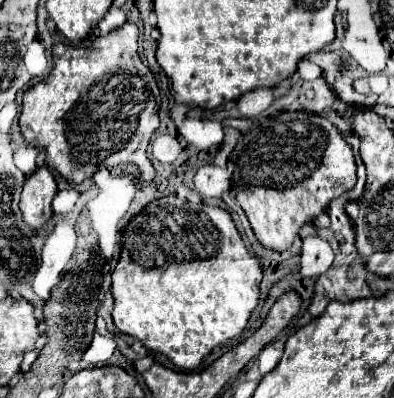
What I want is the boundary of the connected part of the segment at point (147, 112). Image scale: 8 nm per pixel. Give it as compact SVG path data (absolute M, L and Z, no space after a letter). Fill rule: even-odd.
M124 23L120 29L98 37L92 47L58 43L52 49L52 61L52 73L22 95L20 131L24 141L42 147L46 153L46 165L70 183L78 185L84 179L90 179L100 167L114 169L134 165L138 169L138 181L148 185L154 179L156 169L146 155L146 147L158 129L160 89L152 71L138 57L138 27L134 23Z

